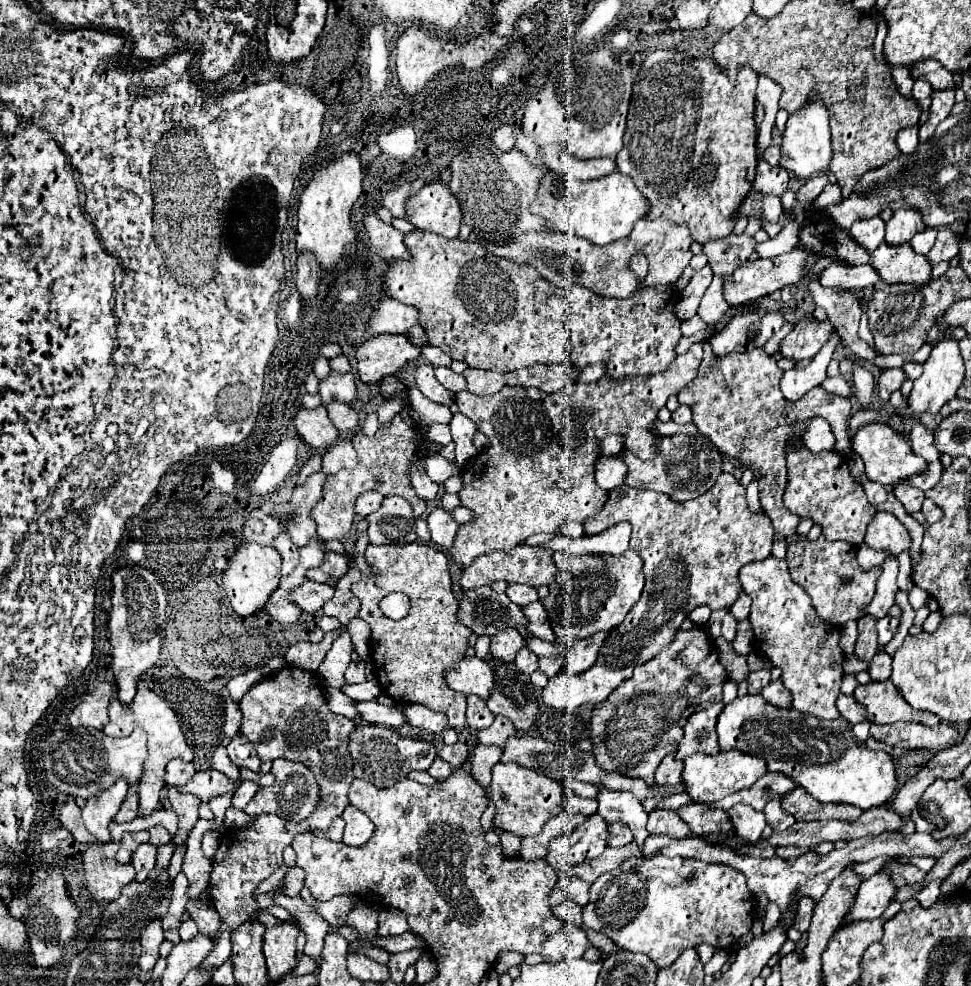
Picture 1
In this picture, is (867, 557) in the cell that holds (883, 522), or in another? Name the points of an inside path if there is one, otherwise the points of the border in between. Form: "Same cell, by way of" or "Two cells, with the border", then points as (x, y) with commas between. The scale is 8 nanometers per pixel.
Two cells, with the border (864, 542), (869, 547), (872, 547), (876, 550), (886, 551), (888, 552), (888, 554)

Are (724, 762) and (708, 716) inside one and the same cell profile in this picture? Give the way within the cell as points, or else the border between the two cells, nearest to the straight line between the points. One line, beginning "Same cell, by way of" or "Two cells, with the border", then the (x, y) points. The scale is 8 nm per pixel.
Two cells, with the border (683, 762), (686, 758), (688, 758), (689, 755), (694, 755), (695, 753), (704, 753), (705, 755), (718, 755), (720, 752)

